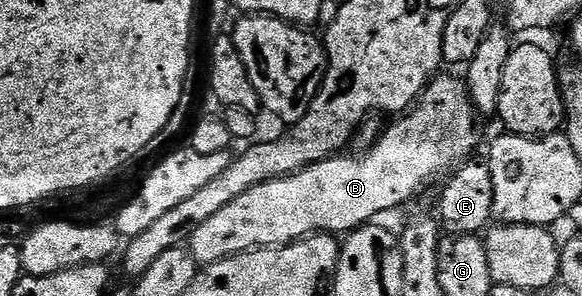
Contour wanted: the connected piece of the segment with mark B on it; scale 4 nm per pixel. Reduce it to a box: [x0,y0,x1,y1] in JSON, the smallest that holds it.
[187,74,479,267]

